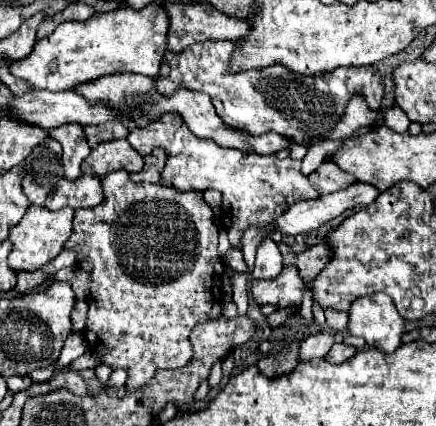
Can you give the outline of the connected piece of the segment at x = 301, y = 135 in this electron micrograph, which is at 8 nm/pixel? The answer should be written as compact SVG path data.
M207 39L201 41L197 45L191 45L189 49L181 51L181 53L171 53L165 51L165 61L171 67L169 77L159 77L157 81L157 91L171 95L173 91L177 91L177 87L187 87L193 91L201 91L207 93L213 101L213 107L217 109L217 113L221 113L223 121L231 127L239 127L245 129L253 135L263 135L269 131L277 131L283 137L289 137L297 143L305 143L311 145L315 139L323 137L325 133L329 133L329 129L333 125L337 125L337 121L341 119L343 113L343 87L333 87L337 83L331 83L331 79L327 79L327 87L323 91L321 87L321 75L317 77L303 77L301 73L293 73L289 69L285 69L285 65L269 65L267 69L253 69L253 71L239 71L233 73L229 69L229 59L235 51L235 43L233 41L219 41L219 39Z

